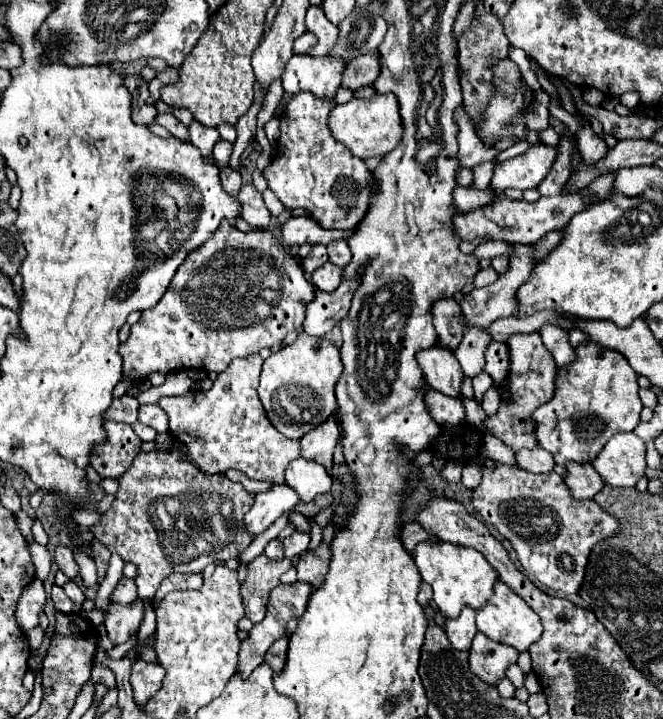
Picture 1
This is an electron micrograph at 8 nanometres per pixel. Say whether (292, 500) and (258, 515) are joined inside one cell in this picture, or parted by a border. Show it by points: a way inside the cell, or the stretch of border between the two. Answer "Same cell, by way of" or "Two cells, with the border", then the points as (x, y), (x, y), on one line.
Same cell, by way of (263, 510)

